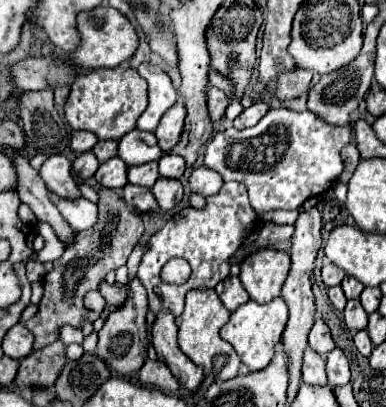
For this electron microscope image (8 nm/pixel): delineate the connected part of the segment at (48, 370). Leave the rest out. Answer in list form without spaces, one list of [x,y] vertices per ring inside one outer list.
[[[60,341],[46,345],[44,349],[34,351],[28,357],[20,359],[16,383],[26,387],[32,387],[32,385],[52,387],[64,363],[66,363],[66,345]]]

